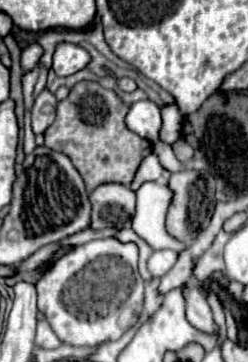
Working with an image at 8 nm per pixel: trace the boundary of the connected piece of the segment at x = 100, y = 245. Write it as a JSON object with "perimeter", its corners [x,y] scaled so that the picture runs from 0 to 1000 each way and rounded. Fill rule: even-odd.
{"perimeter":[[[427,657],[427,663],[371,663],[355,674],[306,680],[290,696],[258,702],[210,740],[185,746],[185,757],[145,779],[145,807],[153,807],[153,856],[185,873],[194,895],[210,901],[210,912],[226,917],[226,928],[282,956],[395,956],[411,945],[435,939],[476,939],[500,912],[516,912],[565,856],[573,856],[573,823],[581,823],[581,779],[556,757],[556,685],[548,674],[484,674],[460,657]],[[411,718],[411,751],[427,746],[427,757],[411,757],[411,790],[444,790],[444,801],[460,796],[476,768],[476,785],[516,779],[524,768],[524,818],[444,818],[444,845],[411,845],[395,840],[395,851],[379,851],[379,829],[347,829],[323,862],[298,862],[266,845],[258,834],[258,801],[266,785],[323,751],[339,746],[355,729]]]}

